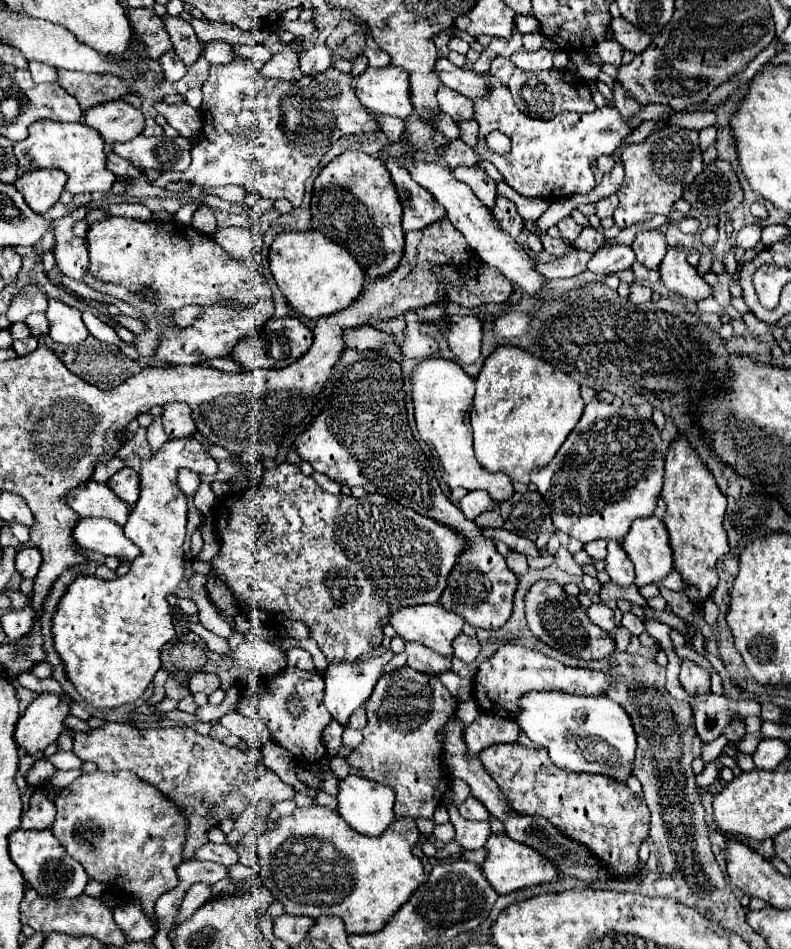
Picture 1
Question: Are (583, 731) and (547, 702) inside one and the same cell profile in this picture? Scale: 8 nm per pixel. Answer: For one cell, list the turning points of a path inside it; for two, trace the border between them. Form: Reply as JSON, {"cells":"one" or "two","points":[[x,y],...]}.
{"cells":"one","points":[[567,717]]}

